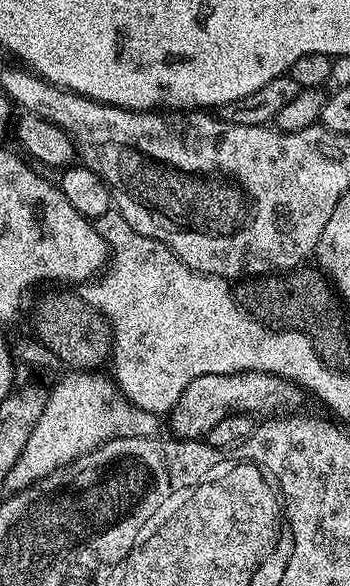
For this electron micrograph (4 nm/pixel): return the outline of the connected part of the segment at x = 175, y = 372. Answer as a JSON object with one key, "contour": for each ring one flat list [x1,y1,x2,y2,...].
{"contour":[[112,209,100,218,94,219,95,230,105,240,109,251,109,265,94,280,80,285,79,293,97,312,107,318,113,339,113,381,120,394,138,410,153,412,160,416,169,412,173,398,181,396,181,386,193,381,193,376,210,374,240,374,246,370,280,374,289,382,301,376,299,370,309,370,309,362,303,354,308,345,297,334,284,334,280,338,264,333,259,326,246,322,236,314,224,290,223,282,214,280,211,274,199,274,191,270,163,242,149,236,141,236,129,228,125,216]]}

